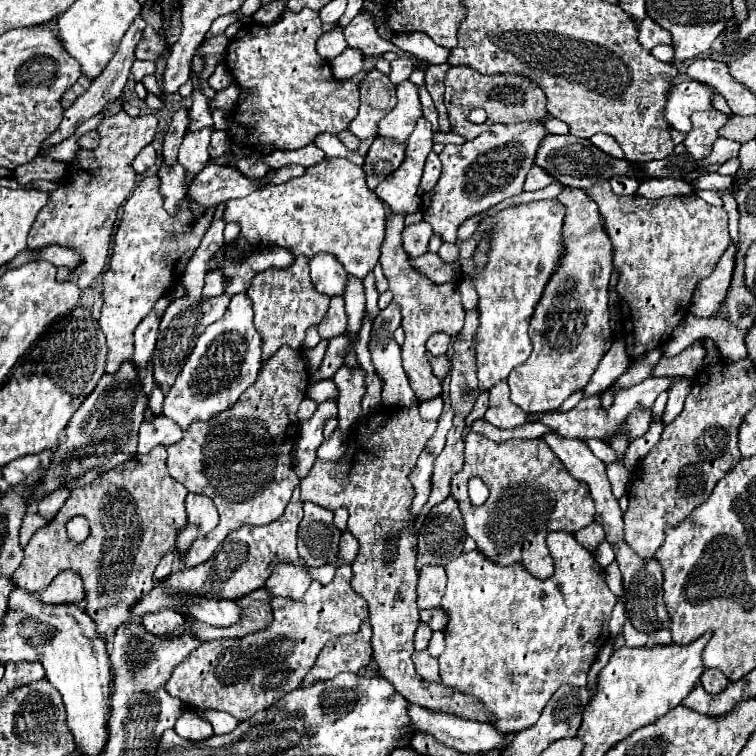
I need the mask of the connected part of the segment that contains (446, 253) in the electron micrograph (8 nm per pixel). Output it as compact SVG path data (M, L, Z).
M442 242L440 250L438 250L438 256L440 256L444 262L454 264L454 262L458 260L458 256L460 256L460 248L458 248L458 244L452 244L452 242Z

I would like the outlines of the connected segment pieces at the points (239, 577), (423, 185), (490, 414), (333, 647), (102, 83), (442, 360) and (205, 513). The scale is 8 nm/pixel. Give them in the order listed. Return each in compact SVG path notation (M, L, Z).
M294 490L294 496L290 504L286 506L284 514L270 522L268 526L240 526L232 530L224 544L218 546L214 556L194 568L180 570L176 574L166 576L164 580L156 582L154 590L144 594L138 604L130 610L134 618L142 618L146 612L156 612L162 608L174 608L186 602L186 596L218 596L218 598L242 598L258 588L264 586L268 576L272 574L274 566L280 562L288 564L298 564L300 556L296 550L296 532L298 524L302 518L302 500L300 500L300 490Z
M441 143L433 145L433 151L430 152L425 162L423 175L418 188L419 195L429 192L436 186L438 176L440 176L440 160L438 160L438 154L442 152L444 146Z
M502 380L489 390L489 407L484 418L500 429L512 429L530 420L530 414L520 410L510 400L508 382Z
M366 618L356 634L346 634L330 640L318 654L316 664L306 674L302 684L308 686L316 680L328 680L340 672L360 672L372 662L370 634L372 628L370 620Z
M138 16L136 20L134 20L134 24L128 28L128 32L124 34L124 38L122 38L122 42L120 42L120 46L118 46L118 52L114 54L114 58L112 58L112 62L108 62L108 66L104 68L104 74L100 74L94 82L92 82L92 86L64 112L64 118L62 118L62 122L60 122L60 126L58 126L58 130L48 138L48 142L44 142L44 146L52 146L52 144L58 144L58 142L62 142L64 138L68 138L68 136L72 136L74 134L74 130L76 130L76 126L78 124L82 124L84 120L88 120L88 118L92 118L94 114L98 114L98 112L102 112L106 106L108 106L108 102L112 102L112 100L116 100L120 94L122 94L122 88L124 88L124 84L126 84L126 78L128 78L128 72L130 72L130 68L132 68L132 62L134 62L134 48L136 48L136 44L140 42L140 38L142 38L142 30L144 30L144 20Z
M427 352L428 362L432 364L432 372L434 372L434 376L436 378L444 378L446 374L448 374L448 370L450 370L450 360L448 360L448 356L434 356L434 354L430 354Z
M188 494L186 496L186 512L188 512L188 526L180 534L180 540L184 544L196 540L198 536L208 534L218 522L218 512L214 508L214 502L208 496Z

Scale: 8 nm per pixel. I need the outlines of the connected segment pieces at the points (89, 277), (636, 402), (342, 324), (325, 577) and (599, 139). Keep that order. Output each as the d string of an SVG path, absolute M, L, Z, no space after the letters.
M118 112L114 116L108 116L98 126L98 146L94 150L78 150L78 164L70 166L71 174L66 178L68 182L72 182L72 186L64 190L54 190L48 204L38 212L28 234L28 248L58 244L70 248L82 258L76 270L58 268L60 280L72 280L80 288L88 288L92 280L104 270L116 212L136 188L138 174L132 168L132 160L154 140L156 128L158 118L154 114L132 118L126 112Z
M646 378L644 382L640 382L638 386L632 386L632 388L626 388L626 390L614 390L614 402L610 408L604 408L600 404L600 396L602 394L594 394L590 398L582 398L578 402L576 408L568 410L568 412L560 412L560 410L552 410L552 412L542 412L542 414L536 414L536 422L540 424L546 424L548 428L552 428L556 434L564 436L564 438L598 438L598 440L608 440L612 438L620 426L624 424L624 420L630 416L630 412L636 408L636 406L642 406L642 408L648 408L654 404L656 396L662 392L662 390L668 390L670 386L670 378Z
M334 296L330 300L328 314L324 316L324 320L318 326L318 332L320 332L322 338L334 338L338 334L344 334L346 326L348 326L348 316L346 316L346 310L344 310L344 298Z
M304 566L304 568L308 570L308 574L310 574L312 580L320 580L322 584L328 584L332 580L332 576L334 576L334 570L336 570L336 566L320 566L320 568Z
M594 134L594 136L590 138L590 142L592 142L594 146L598 146L602 152L610 154L610 156L616 156L616 158L624 156L624 152L622 152L622 148L616 144L616 140L610 138L610 136L606 136L606 134Z

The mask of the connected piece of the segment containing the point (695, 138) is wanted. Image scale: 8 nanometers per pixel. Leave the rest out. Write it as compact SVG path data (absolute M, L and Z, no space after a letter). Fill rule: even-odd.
M706 110L706 112L694 112L690 116L692 128L684 138L684 146L686 150L696 158L704 158L708 156L708 152L712 150L716 136L716 130L720 126L724 126L724 122L728 120L728 116L720 110Z

